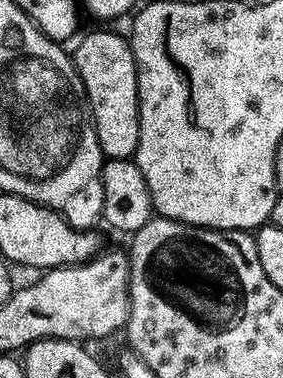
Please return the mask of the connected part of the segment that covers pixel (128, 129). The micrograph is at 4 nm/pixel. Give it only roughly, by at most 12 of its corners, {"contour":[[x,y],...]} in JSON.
{"contour":[[91,32],[73,59],[107,160],[141,138],[128,37]]}

